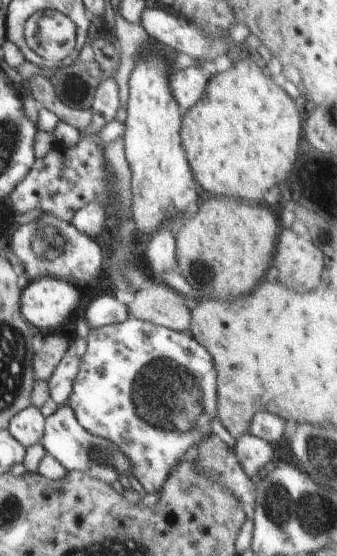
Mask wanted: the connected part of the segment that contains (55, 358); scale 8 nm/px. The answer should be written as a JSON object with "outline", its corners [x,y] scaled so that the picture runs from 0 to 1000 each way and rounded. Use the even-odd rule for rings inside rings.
{"outline":[[[154,603],[131,606],[128,624],[104,635],[98,644],[98,667],[104,683],[136,687],[157,676],[169,655],[199,637],[202,613],[184,603]]]}

